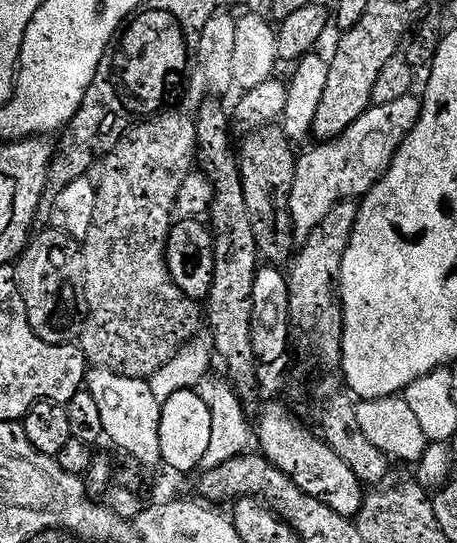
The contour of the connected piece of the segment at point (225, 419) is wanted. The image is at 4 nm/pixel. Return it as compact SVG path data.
M203 328L194 335L192 341L178 350L172 360L164 364L148 380L152 388L152 396L155 397L157 403L164 404L168 397L176 392L197 387L196 392L212 412L211 443L208 444L208 449L204 452L204 458L199 466L203 473L219 467L220 464L232 458L241 457L252 444L252 426L251 423L250 426L248 424L242 404L243 399L235 390L233 383L227 377L222 376L212 381L206 380L199 387L196 385L207 374L215 354L214 333L209 328Z

